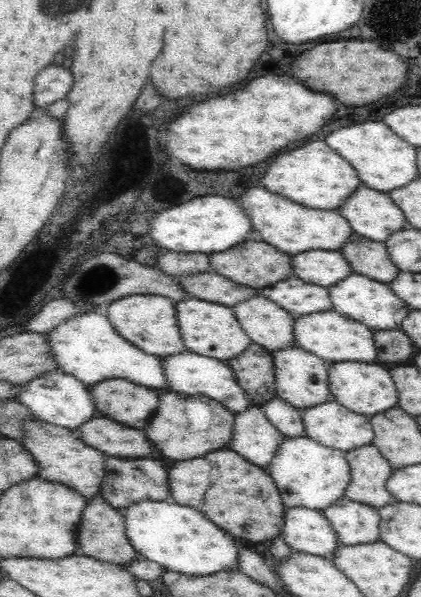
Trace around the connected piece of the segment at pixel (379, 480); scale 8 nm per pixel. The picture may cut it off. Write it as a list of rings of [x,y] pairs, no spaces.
[[[367,444],[344,451],[344,457],[349,463],[349,482],[343,496],[376,509],[397,501],[385,486],[394,468],[375,445]]]

